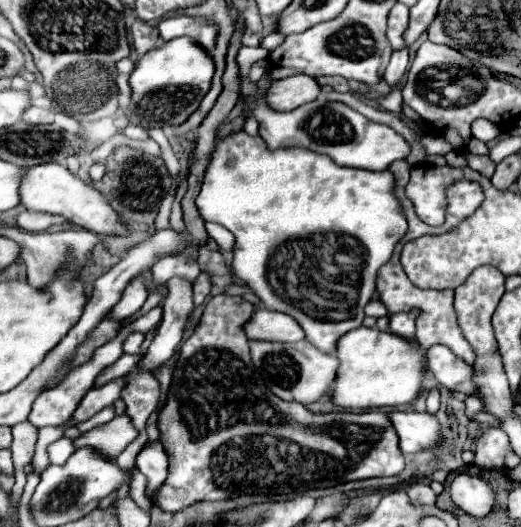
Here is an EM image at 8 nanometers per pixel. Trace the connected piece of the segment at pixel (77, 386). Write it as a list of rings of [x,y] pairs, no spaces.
[[[156,306],[156,308],[148,310],[146,314],[142,314],[138,320],[134,320],[130,326],[124,326],[124,328],[120,330],[120,334],[118,334],[114,340],[110,340],[108,344],[104,344],[102,348],[98,348],[98,352],[94,354],[94,358],[92,358],[90,362],[86,362],[84,366],[72,370],[72,372],[68,374],[68,378],[66,378],[64,382],[60,382],[56,388],[44,390],[44,392],[34,400],[32,412],[30,412],[28,420],[30,420],[34,426],[38,426],[38,428],[42,428],[42,426],[58,426],[58,424],[64,424],[64,422],[72,416],[72,412],[76,410],[76,406],[78,406],[78,402],[84,398],[84,394],[92,388],[92,382],[96,380],[96,376],[98,376],[108,364],[114,364],[114,362],[122,356],[122,342],[126,340],[126,336],[128,336],[130,332],[134,332],[134,330],[140,330],[140,332],[146,334],[154,324],[160,322],[160,318],[162,318],[162,306]]]

